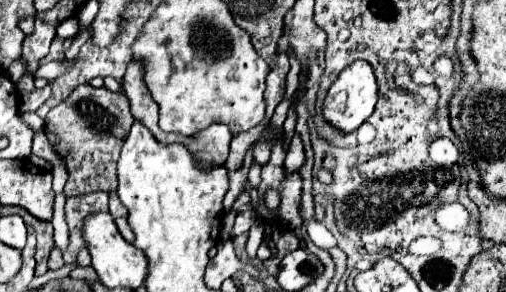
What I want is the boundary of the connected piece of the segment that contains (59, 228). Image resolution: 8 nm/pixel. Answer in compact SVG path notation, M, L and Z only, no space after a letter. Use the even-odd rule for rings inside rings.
M64 192L56 194L54 200L54 218L52 218L52 226L54 226L54 242L63 253L69 244L68 226L64 220L64 200L66 195Z

